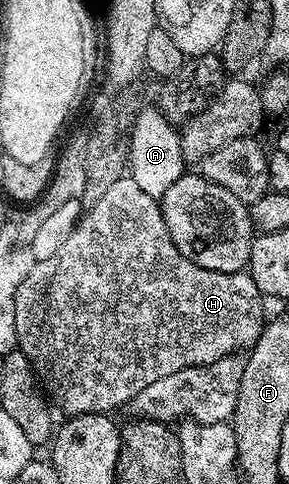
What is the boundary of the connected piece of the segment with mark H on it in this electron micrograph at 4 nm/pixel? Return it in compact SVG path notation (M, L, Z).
M127 175L118 178L116 183L112 183L112 187L108 187L108 191L104 191L101 199L96 199L94 205L89 206L78 218L78 226L72 231L72 235L68 235L68 240L61 245L56 251L56 255L52 255L52 259L44 259L43 261L34 261L30 269L23 276L23 281L16 291L16 339L18 340L17 348L29 359L33 366L34 372L40 382L41 388L44 390L45 396L49 398L55 406L66 412L70 417L79 417L80 415L88 415L89 413L113 414L113 409L125 406L136 395L136 391L144 391L144 387L148 387L148 383L156 383L156 379L164 379L164 375L172 375L176 371L186 368L187 365L211 365L216 359L228 357L231 355L241 354L243 351L249 351L250 348L258 342L258 336L264 331L264 316L262 317L262 304L264 298L260 290L256 287L256 283L250 278L249 272L241 273L221 273L220 271L208 271L204 267L196 267L196 263L192 263L192 259L184 259L184 255L180 255L180 251L176 247L176 243L172 243L172 235L168 235L168 227L164 223L160 212L159 202L152 195L145 194L138 183L134 182L132 177Z

